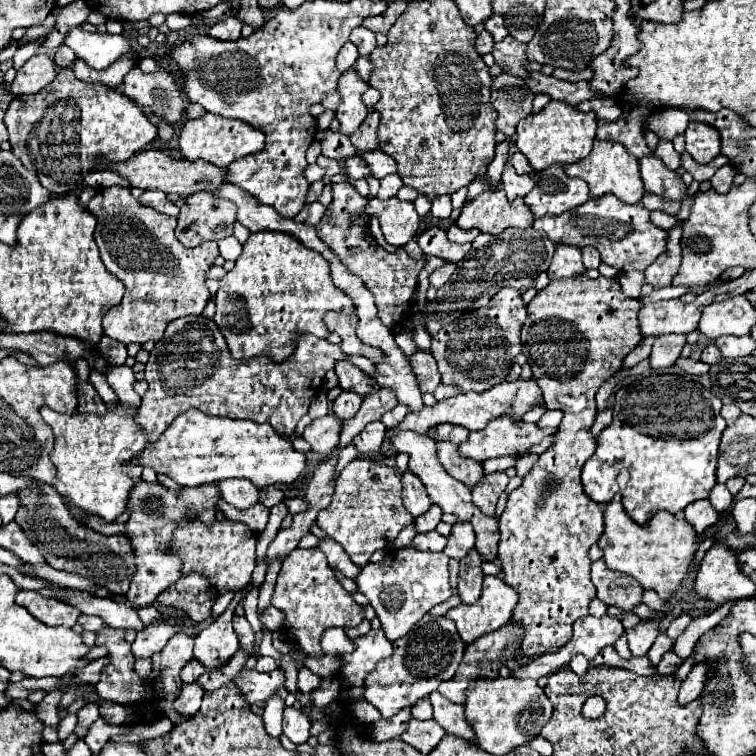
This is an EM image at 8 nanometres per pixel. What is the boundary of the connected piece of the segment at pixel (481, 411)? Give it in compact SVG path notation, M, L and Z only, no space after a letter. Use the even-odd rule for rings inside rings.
M516 380L516 382L500 382L496 386L492 386L490 390L484 390L484 392L468 392L468 394L458 394L458 396L452 396L448 400L442 400L442 402L436 402L434 406L424 406L424 410L420 412L410 412L398 426L386 430L386 440L384 440L384 446L380 448L380 456L382 458L390 458L390 456L396 456L398 452L392 450L392 434L398 434L400 430L412 430L416 434L426 434L432 426L438 426L438 424L444 424L444 422L450 422L450 424L458 424L458 426L464 426L468 430L480 430L484 428L492 418L498 418L498 416L512 416L512 418L522 418L530 408L534 406L540 406L542 402L542 394L540 394L540 388L534 380Z

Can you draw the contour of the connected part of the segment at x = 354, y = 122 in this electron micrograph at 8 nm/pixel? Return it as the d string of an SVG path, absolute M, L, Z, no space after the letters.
M354 70L344 72L338 82L338 94L342 100L336 108L336 118L340 122L340 132L346 136L354 134L368 114L362 102L362 94L366 92L366 88L368 84L360 82L360 76Z

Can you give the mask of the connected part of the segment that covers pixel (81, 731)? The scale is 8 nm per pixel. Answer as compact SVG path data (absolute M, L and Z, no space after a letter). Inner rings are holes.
M88 702L80 708L80 712L76 716L78 716L78 724L74 728L74 734L76 734L76 738L84 738L88 728L100 718L100 712L98 712L98 706L94 702Z

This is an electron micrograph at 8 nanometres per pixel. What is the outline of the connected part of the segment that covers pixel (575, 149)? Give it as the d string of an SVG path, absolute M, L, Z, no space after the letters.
M552 100L548 106L538 112L530 114L528 118L522 118L516 126L516 148L528 158L530 166L536 172L542 172L556 164L572 164L580 162L592 152L592 142L596 138L596 114L592 112L580 112L564 102Z

